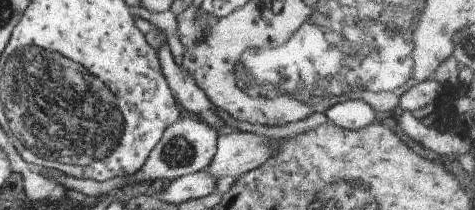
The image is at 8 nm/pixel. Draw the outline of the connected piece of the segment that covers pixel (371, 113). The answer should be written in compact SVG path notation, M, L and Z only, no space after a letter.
M362 99L337 102L324 115L329 123L345 130L357 130L375 122L375 111Z

